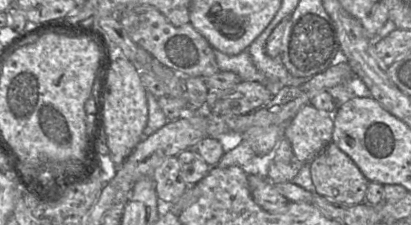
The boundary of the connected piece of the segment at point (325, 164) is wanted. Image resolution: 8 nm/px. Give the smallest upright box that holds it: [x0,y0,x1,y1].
[309,144,369,204]

